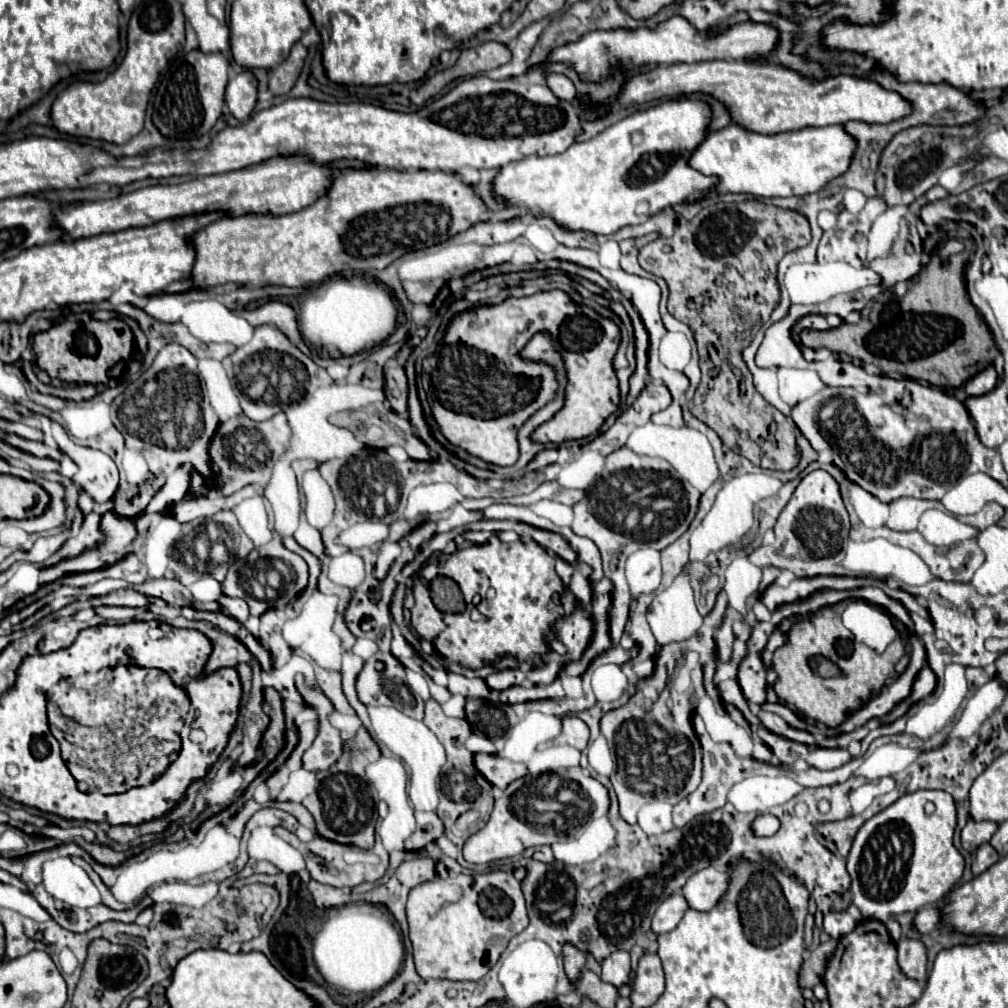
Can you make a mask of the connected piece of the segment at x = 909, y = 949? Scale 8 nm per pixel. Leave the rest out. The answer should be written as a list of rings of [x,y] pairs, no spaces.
[[[901,939],[897,943],[897,963],[901,967],[901,973],[905,973],[905,977],[925,983],[927,953],[925,953],[925,945],[921,941]]]

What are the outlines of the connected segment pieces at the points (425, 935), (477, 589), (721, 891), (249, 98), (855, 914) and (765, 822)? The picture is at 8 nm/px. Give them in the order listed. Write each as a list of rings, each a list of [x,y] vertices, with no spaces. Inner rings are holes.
[[[505,871],[421,883],[409,893],[406,916],[415,967],[423,979],[479,981],[497,963],[511,937],[529,925],[521,885]]]
[[[493,534],[483,544],[469,543],[458,548],[453,557],[439,557],[441,575],[459,583],[466,610],[461,615],[445,615],[437,611],[429,597],[427,583],[415,579],[415,607],[411,609],[411,623],[417,633],[431,641],[449,663],[459,663],[465,669],[477,671],[485,665],[501,661],[505,655],[527,663],[541,661],[541,655],[547,651],[545,631],[553,625],[553,621],[563,617],[551,617],[553,607],[561,613],[561,605],[555,605],[553,601],[553,595],[559,589],[551,585],[551,565],[555,565],[555,561],[535,541],[529,545],[521,543],[520,539],[515,543],[505,543]],[[490,587],[497,591],[495,599],[483,599],[479,605],[479,611],[487,617],[487,621],[473,621],[465,612],[474,608],[473,597],[477,594],[484,596]]]
[[[709,867],[687,881],[683,895],[691,909],[709,911],[717,901],[721,901],[721,897],[725,897],[725,889],[729,889],[729,871]]]
[[[243,71],[239,75],[233,75],[225,89],[225,105],[229,107],[229,113],[243,121],[251,115],[257,101],[257,79],[251,71]]]
[[[851,903],[847,909],[843,911],[831,911],[825,915],[825,923],[823,923],[823,929],[833,937],[833,939],[839,939],[843,937],[845,933],[851,933],[855,927],[857,927],[857,921],[861,921],[861,915],[859,915],[859,909]]]
[[[765,815],[765,817],[757,817],[753,821],[753,829],[757,835],[773,835],[779,829],[779,819],[773,815]]]

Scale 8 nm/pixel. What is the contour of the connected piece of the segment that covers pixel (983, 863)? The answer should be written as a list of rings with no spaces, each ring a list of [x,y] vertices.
[[[985,843],[985,845],[981,845],[979,847],[979,851],[977,851],[977,855],[975,855],[975,861],[973,861],[973,875],[977,877],[977,875],[981,875],[981,873],[985,873],[991,865],[995,865],[999,861],[999,855],[997,855],[997,851],[989,845],[989,843]]]

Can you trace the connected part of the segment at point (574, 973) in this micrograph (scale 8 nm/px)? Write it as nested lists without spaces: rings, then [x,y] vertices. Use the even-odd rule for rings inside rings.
[[[565,945],[565,949],[563,949],[563,959],[565,959],[567,977],[569,977],[571,981],[579,979],[579,977],[581,977],[581,969],[585,967],[587,955],[581,953],[581,951],[577,951],[577,949],[571,947],[571,945]]]

